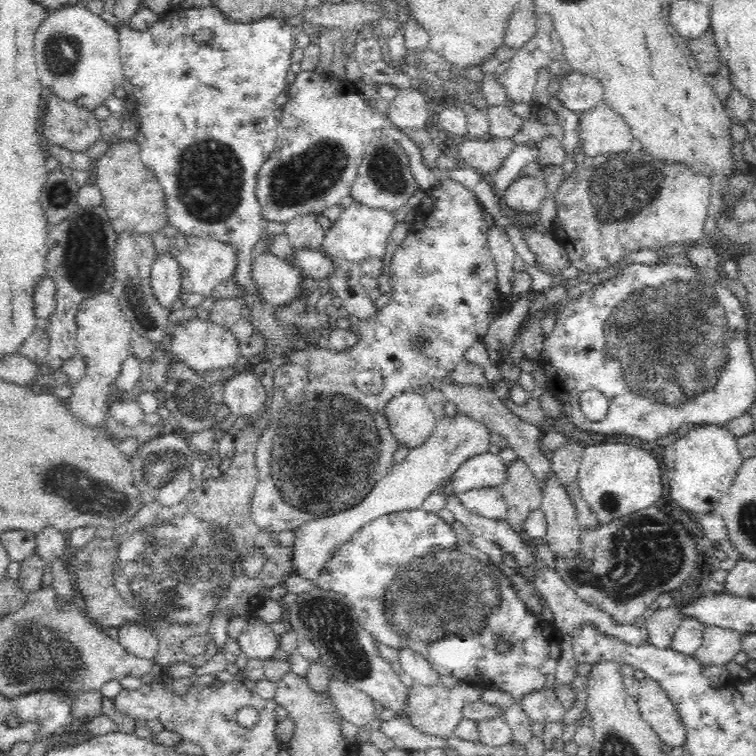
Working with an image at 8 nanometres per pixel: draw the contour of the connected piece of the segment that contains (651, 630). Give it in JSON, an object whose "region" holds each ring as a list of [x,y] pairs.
{"region":[[[672,604],[672,606],[656,607],[646,618],[647,640],[660,648],[668,648],[674,631],[686,618],[684,608]]]}

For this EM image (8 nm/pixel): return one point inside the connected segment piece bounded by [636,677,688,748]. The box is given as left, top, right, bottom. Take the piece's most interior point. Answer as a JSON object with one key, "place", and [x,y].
{"place":[656,706]}

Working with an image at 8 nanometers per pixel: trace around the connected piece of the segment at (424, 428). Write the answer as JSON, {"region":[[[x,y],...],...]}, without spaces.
{"region":[[[415,391],[394,395],[386,412],[392,432],[410,449],[424,444],[436,430],[436,415],[425,403],[425,396]]]}

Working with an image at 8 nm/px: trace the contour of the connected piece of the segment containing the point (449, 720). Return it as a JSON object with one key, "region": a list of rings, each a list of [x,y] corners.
{"region":[[[440,682],[432,685],[413,684],[411,686],[411,711],[412,722],[418,730],[434,736],[448,737],[466,718],[465,711],[472,704],[483,701],[487,688],[480,684],[469,684],[469,682],[460,682],[454,688],[446,688]]]}

